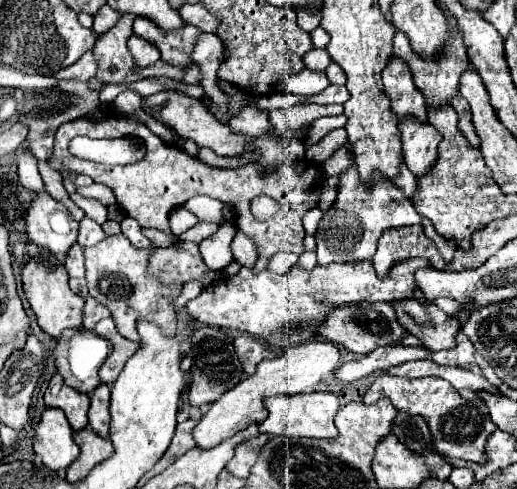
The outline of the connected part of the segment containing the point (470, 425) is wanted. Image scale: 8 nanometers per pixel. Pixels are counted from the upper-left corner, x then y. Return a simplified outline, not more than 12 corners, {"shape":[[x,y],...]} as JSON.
{"shape":[[379,374],[365,404],[389,398],[425,418],[439,454],[481,462],[497,426],[481,398],[445,380]]}

